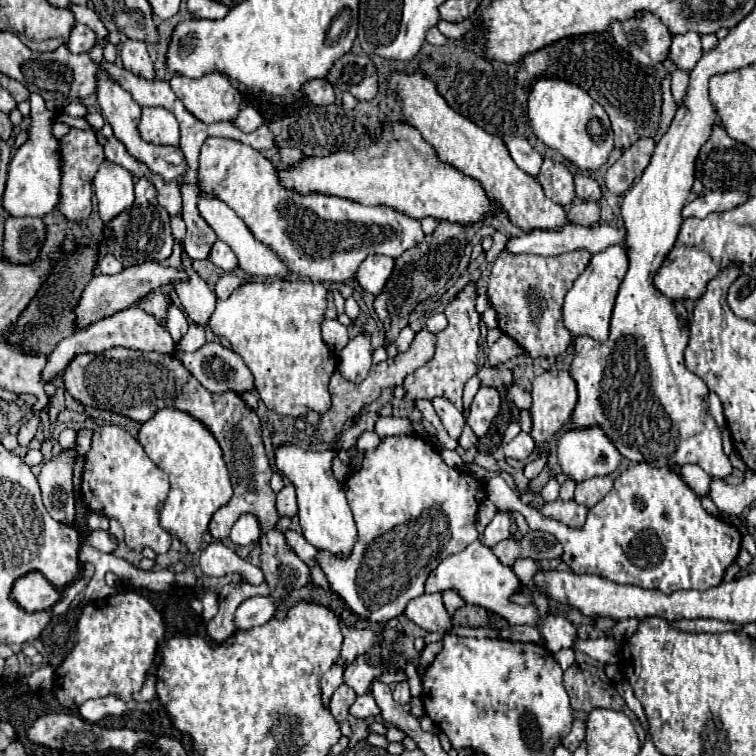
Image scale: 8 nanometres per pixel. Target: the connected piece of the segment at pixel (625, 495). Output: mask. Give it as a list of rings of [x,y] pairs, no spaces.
[[[640,462],[636,466],[622,470],[614,478],[614,488],[598,504],[588,508],[586,522],[580,528],[566,526],[552,518],[544,518],[536,508],[522,504],[500,474],[486,482],[486,496],[498,510],[520,512],[532,530],[544,530],[554,534],[564,550],[562,562],[566,562],[574,574],[594,574],[616,584],[654,588],[664,594],[672,594],[676,590],[686,588],[708,590],[712,586],[718,586],[722,582],[726,568],[736,560],[742,544],[742,534],[738,532],[738,528],[730,522],[722,522],[722,518],[710,516],[702,508],[698,494],[682,480],[682,476],[676,470],[668,466],[656,468],[650,466],[648,462]]]

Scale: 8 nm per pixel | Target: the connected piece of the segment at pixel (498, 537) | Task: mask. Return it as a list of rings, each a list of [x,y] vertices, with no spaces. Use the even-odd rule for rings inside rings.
[[[498,512],[484,530],[484,544],[494,546],[506,538],[510,538],[510,514]]]

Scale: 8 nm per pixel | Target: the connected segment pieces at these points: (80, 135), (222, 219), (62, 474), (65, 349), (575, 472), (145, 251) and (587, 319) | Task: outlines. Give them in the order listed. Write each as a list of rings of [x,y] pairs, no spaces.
[[[70,128],[70,132],[60,140],[60,168],[62,168],[62,184],[60,184],[60,202],[58,210],[68,220],[86,220],[90,216],[90,198],[92,198],[92,180],[96,176],[96,170],[100,166],[100,160],[104,160],[104,152],[96,140],[94,132],[84,132]]]
[[[198,192],[198,212],[200,216],[208,222],[208,226],[216,232],[216,236],[220,240],[224,240],[238,256],[238,262],[240,262],[240,268],[248,274],[248,276],[258,276],[258,278],[270,278],[270,276],[278,276],[278,278],[288,278],[290,276],[290,270],[286,266],[286,262],[270,248],[270,246],[264,246],[264,242],[260,242],[250,230],[248,226],[244,226],[244,220],[226,204],[226,202],[220,202],[214,194],[208,194],[208,192]]]
[[[62,452],[42,466],[38,484],[42,490],[42,500],[48,514],[56,522],[72,524],[76,518],[74,488],[72,488],[72,462],[74,452]]]
[[[130,306],[122,312],[116,312],[114,316],[102,318],[102,320],[94,322],[92,326],[76,330],[76,334],[64,338],[64,342],[60,342],[60,346],[56,346],[56,350],[52,350],[52,358],[48,358],[48,364],[42,372],[42,382],[46,384],[52,378],[64,374],[64,370],[68,368],[68,362],[72,362],[72,358],[76,358],[76,354],[100,354],[114,346],[124,346],[124,348],[142,350],[142,352],[156,350],[162,354],[174,354],[174,340],[168,334],[168,330],[164,326],[160,326],[154,316],[146,314],[138,306]]]
[[[600,428],[570,430],[558,442],[558,462],[562,472],[574,482],[582,482],[594,476],[612,474],[622,456]]]
[[[140,178],[136,182],[136,202],[132,204],[130,210],[118,214],[112,222],[110,228],[114,232],[116,242],[120,244],[120,248],[132,256],[138,264],[152,260],[152,262],[162,262],[172,254],[172,246],[174,246],[174,238],[170,234],[170,216],[168,212],[158,204],[156,200],[156,188],[152,186],[152,182],[148,178]]]
[[[624,244],[610,246],[608,250],[594,254],[588,268],[576,278],[574,286],[568,290],[564,300],[564,324],[572,332],[572,336],[590,336],[598,342],[608,338],[610,314],[614,308],[614,300],[618,294],[618,286],[628,272],[628,250]]]

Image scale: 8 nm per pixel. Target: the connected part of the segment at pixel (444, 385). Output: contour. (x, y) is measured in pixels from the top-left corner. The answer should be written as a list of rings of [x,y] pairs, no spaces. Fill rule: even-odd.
[[[468,284],[456,298],[454,302],[444,310],[448,318],[448,328],[436,334],[436,354],[434,358],[418,368],[416,372],[408,374],[404,380],[404,390],[406,390],[406,400],[416,400],[416,398],[426,398],[432,400],[436,396],[444,396],[450,402],[454,402],[462,412],[462,390],[464,384],[484,366],[484,352],[480,348],[480,316],[474,308],[476,302],[476,286]]]

